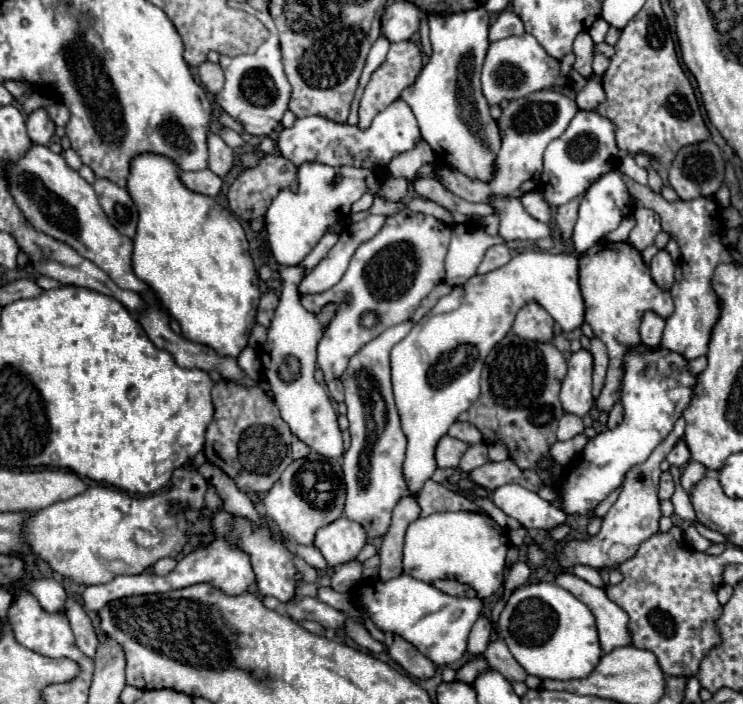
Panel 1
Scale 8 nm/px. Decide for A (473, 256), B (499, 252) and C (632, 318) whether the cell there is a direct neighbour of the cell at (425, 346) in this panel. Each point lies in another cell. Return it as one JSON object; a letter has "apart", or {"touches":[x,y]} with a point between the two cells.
{"A":{"touches":[466,281]},"B":{"touches":[497,268]},"C":{"touches":[580,290]}}

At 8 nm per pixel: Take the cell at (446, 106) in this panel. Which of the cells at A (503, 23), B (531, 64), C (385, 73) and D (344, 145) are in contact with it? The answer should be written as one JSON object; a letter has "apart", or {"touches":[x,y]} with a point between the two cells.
{"A":{"touches":[488,34]},"B":{"touches":[480,77]},"C":{"touches":[414,81]},"D":{"touches":[413,115]}}

